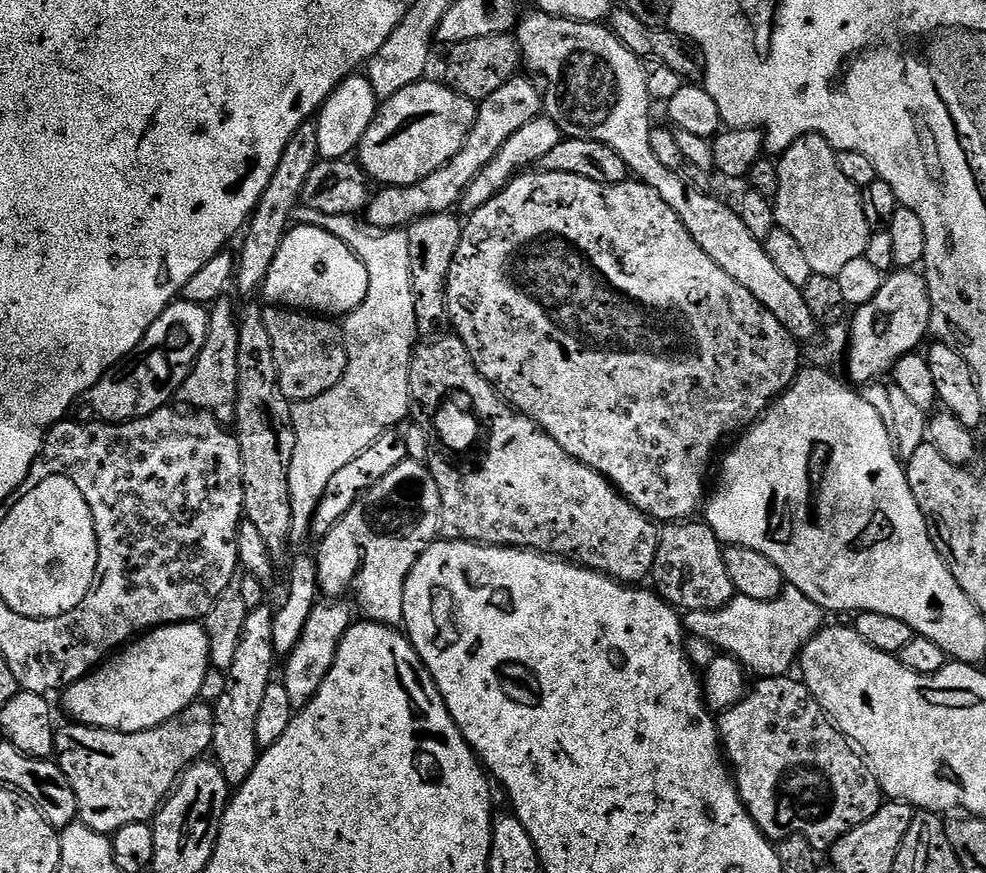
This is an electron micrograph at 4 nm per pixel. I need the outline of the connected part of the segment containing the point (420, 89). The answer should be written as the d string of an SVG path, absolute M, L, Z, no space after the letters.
M425 78L417 84L406 86L406 90L398 90L398 94L379 105L374 122L370 130L366 130L358 149L358 163L368 175L369 181L394 188L417 184L422 178L434 174L434 170L444 168L446 162L450 162L450 158L454 158L454 154L462 150L475 124L477 101L458 94L447 83L439 83L435 84L431 78Z

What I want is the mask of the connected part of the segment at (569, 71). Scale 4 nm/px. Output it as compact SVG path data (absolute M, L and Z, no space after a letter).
M532 10L529 16L527 13L516 25L514 35L516 43L520 46L523 67L525 69L528 67L527 71L542 81L543 111L556 123L561 133L565 137L573 136L583 140L602 142L613 148L626 162L629 173L639 183L653 188L666 202L666 206L670 206L670 210L674 210L674 214L682 218L682 226L690 230L690 238L694 238L694 242L698 242L698 246L702 246L702 250L710 254L714 263L722 266L722 270L726 270L726 274L730 274L734 282L746 286L746 290L750 290L750 294L754 294L754 298L758 298L758 302L762 302L762 306L766 306L766 310L770 310L770 314L774 314L774 318L778 318L778 322L786 326L786 330L795 340L798 342L815 341L818 325L814 314L810 314L810 310L806 307L804 289L791 284L774 267L774 262L766 255L763 240L754 238L754 235L750 234L749 228L742 222L740 215L732 209L731 203L723 204L717 197L718 195L703 193L684 177L683 171L675 172L662 166L662 162L658 162L658 157L650 147L650 134L654 127L654 121L652 121L654 102L649 98L646 90L646 74L641 57L633 54L612 33L611 27L603 23L583 24L577 20L554 18L539 10Z

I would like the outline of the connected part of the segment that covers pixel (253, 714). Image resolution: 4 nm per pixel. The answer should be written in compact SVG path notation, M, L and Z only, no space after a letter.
M265 606L249 611L235 651L234 664L226 673L228 685L220 698L214 702L214 738L210 752L230 786L244 784L246 778L254 774L254 766L262 755L258 746L258 734L254 734L254 729L266 690L274 682L272 671L275 668L277 671L278 668L276 618L270 608Z

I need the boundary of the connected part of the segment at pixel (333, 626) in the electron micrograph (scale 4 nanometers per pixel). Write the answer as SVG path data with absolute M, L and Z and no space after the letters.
M332 598L327 602L317 603L310 614L310 618L306 621L305 630L297 645L283 661L282 672L284 668L284 676L282 676L282 683L290 694L293 709L305 708L312 701L314 694L318 694L322 682L326 682L326 674L330 674L330 670L334 666L340 640L354 623L353 605L349 601L348 605L346 601L347 599L344 598Z

